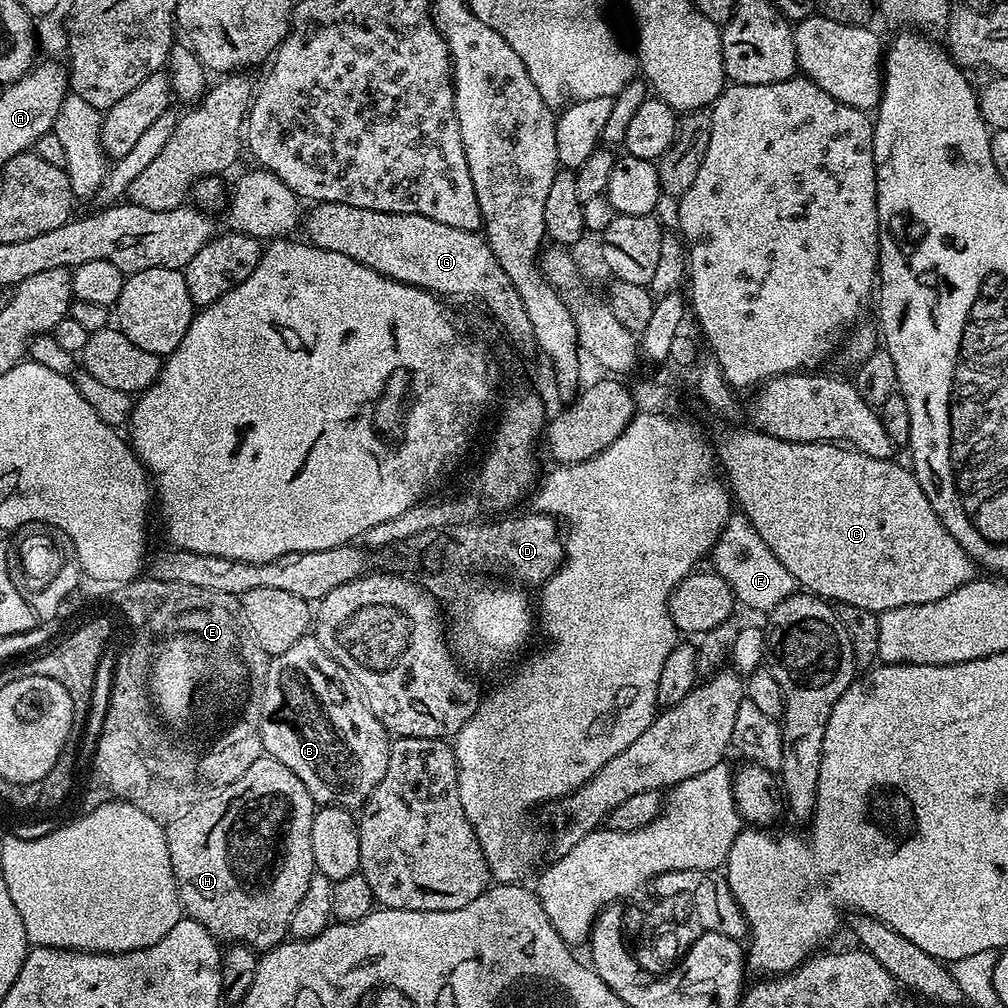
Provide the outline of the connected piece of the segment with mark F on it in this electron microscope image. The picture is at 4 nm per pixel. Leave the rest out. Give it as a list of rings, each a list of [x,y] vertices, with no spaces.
[[[742,514],[729,517],[718,542],[711,550],[711,560],[713,571],[732,587],[734,597],[742,606],[744,604],[754,610],[769,612],[796,590],[795,580],[786,566],[774,557],[774,552]]]

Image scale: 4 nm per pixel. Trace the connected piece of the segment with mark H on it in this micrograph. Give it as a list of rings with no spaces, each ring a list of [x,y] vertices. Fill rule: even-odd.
[[[267,754],[258,757],[254,764],[236,781],[230,782],[217,791],[213,796],[208,796],[205,800],[190,805],[188,809],[184,808],[173,820],[167,821],[163,825],[166,846],[170,850],[170,866],[176,875],[176,889],[180,895],[180,907],[183,915],[189,920],[206,926],[206,930],[217,942],[239,942],[257,950],[277,948],[279,944],[283,944],[285,940],[289,939],[290,918],[294,918],[294,910],[298,910],[298,902],[302,902],[302,898],[306,894],[306,886],[310,886],[310,878],[316,872],[314,850],[310,846],[310,830],[314,826],[318,805],[315,800],[310,798],[310,790],[306,790],[306,786],[302,786],[302,778],[298,778],[298,774],[294,774],[294,770],[282,766],[282,762],[278,762]]]

